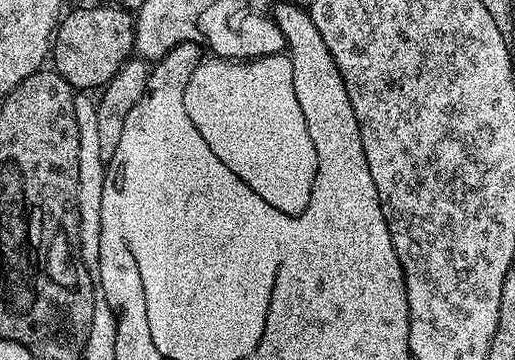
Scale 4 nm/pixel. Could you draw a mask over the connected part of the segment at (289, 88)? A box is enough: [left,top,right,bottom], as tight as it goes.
[182,53,319,190]

